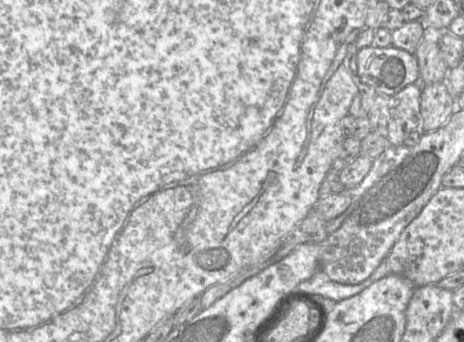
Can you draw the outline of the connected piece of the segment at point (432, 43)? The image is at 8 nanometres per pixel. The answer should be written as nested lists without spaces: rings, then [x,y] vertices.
[[[426,27],[414,55],[418,61],[420,83],[424,85],[437,83],[445,77],[448,66],[442,58],[439,41],[448,28]]]

